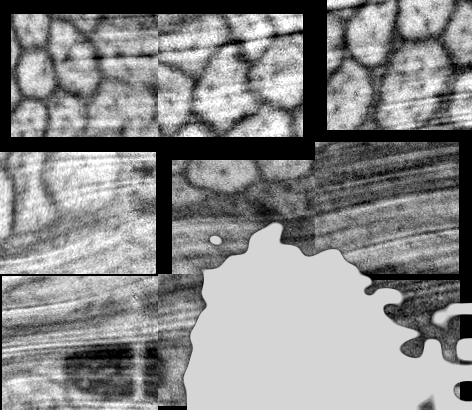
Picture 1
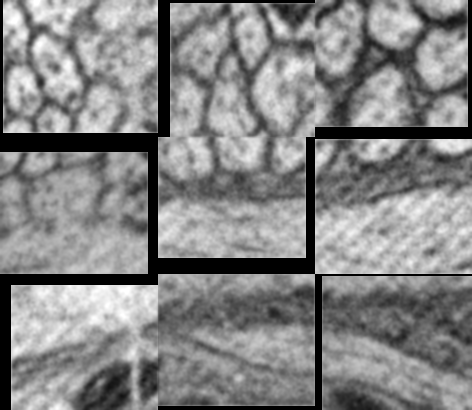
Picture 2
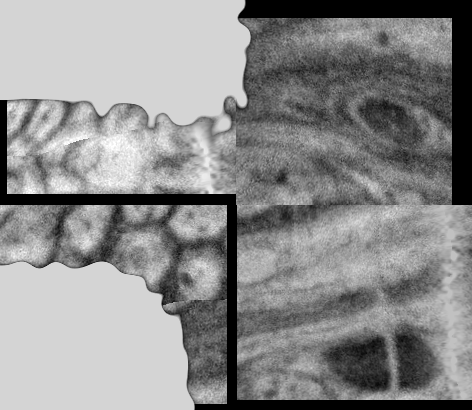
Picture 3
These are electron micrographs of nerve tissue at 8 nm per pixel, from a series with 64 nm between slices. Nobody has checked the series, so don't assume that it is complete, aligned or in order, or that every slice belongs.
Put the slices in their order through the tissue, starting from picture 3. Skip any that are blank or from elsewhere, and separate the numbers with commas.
3, 1, 2

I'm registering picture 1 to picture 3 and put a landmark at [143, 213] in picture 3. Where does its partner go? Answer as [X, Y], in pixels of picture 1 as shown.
[424, 18]

